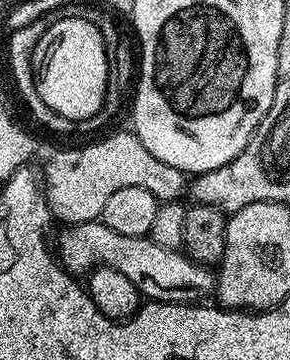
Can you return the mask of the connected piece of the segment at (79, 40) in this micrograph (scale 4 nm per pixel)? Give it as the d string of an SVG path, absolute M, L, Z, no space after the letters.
M79 17L55 21L47 33L37 36L33 53L39 57L35 82L40 106L50 107L53 115L61 115L67 121L92 120L104 105L108 79L107 53L96 25Z

